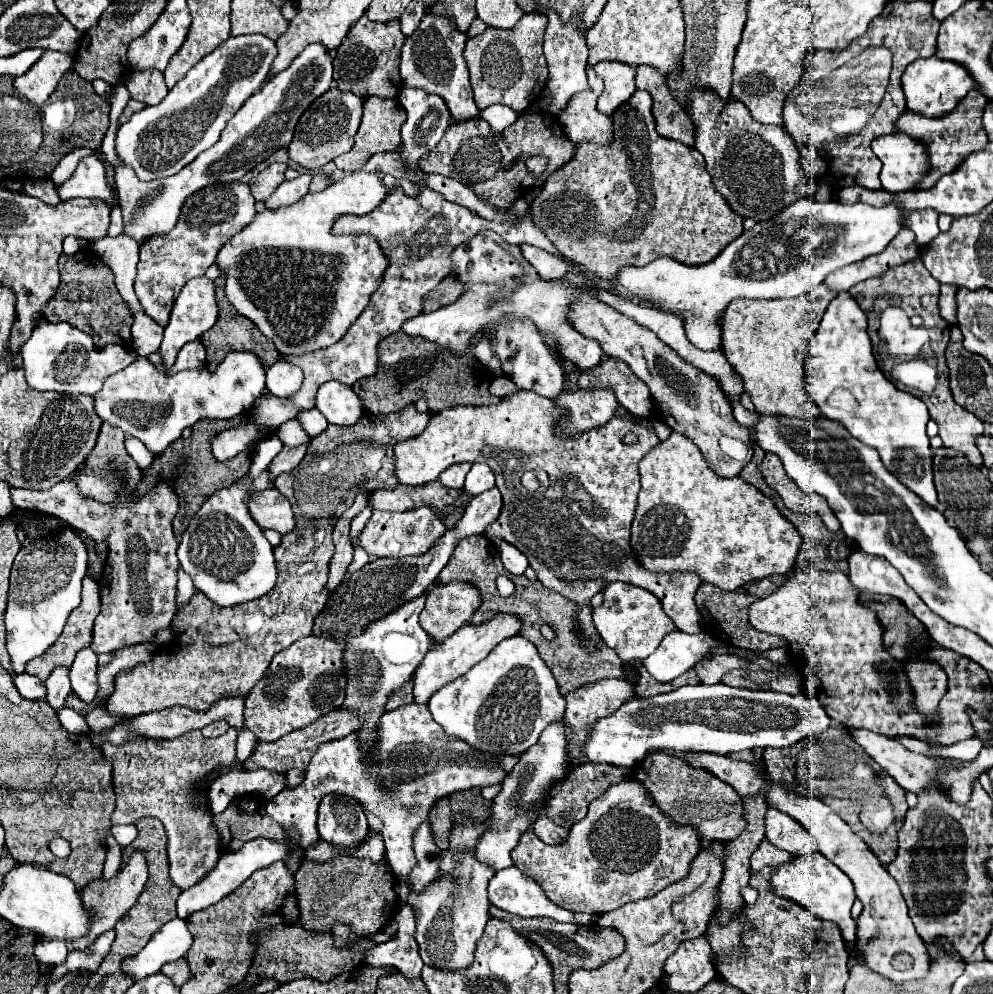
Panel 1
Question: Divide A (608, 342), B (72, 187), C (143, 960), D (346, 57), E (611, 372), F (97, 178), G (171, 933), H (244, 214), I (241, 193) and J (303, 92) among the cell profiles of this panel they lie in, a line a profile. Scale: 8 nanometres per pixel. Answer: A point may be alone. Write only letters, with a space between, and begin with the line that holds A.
A
B F
C G
D
E
H I
J

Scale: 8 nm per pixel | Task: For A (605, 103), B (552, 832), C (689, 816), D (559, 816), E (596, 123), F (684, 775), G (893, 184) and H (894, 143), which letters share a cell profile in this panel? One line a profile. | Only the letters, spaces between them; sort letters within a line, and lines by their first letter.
A
B
C F
D
E
G H

